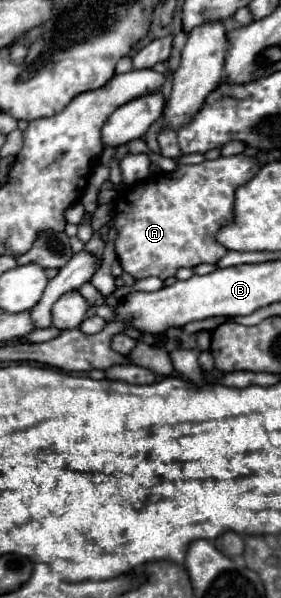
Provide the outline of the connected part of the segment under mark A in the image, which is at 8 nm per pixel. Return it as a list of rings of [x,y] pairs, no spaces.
[[[244,153],[232,157],[218,157],[214,161],[202,161],[198,165],[182,165],[172,173],[156,173],[146,181],[140,181],[132,187],[124,187],[114,201],[114,217],[102,227],[102,239],[108,241],[108,231],[116,229],[114,249],[122,269],[134,279],[142,277],[172,277],[180,267],[196,267],[200,263],[218,263],[228,249],[216,241],[216,233],[232,223],[234,219],[234,193],[240,185],[248,183],[260,165],[256,157],[248,157]]]

